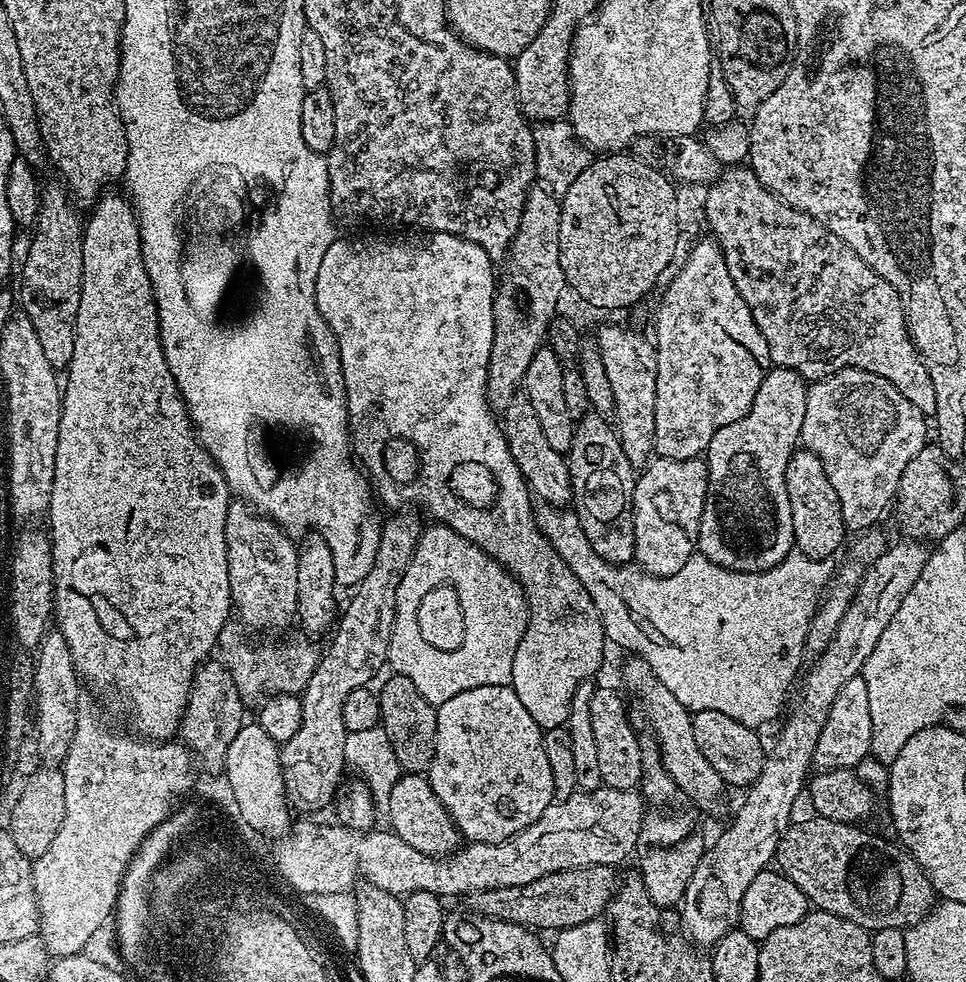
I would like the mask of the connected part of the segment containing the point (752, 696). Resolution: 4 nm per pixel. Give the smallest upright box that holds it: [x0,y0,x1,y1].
[535,503,834,730]

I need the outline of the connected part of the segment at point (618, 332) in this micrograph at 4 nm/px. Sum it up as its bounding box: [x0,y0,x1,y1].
[594,324,658,466]

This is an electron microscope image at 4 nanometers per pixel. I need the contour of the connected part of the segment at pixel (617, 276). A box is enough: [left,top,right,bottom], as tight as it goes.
[558,152,680,308]

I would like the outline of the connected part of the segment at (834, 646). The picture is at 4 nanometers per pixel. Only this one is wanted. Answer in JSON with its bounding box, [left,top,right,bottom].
[682,538,929,946]

